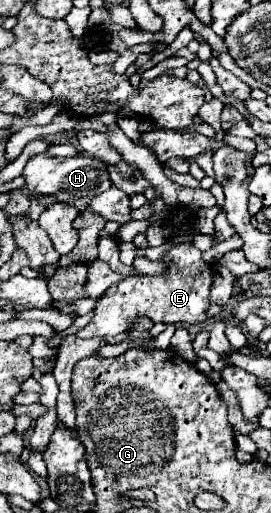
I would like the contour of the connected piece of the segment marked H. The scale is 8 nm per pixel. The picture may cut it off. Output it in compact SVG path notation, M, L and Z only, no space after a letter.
M38 154L28 160L22 176L26 180L26 188L34 196L50 196L50 198L54 198L54 202L76 206L80 212L88 210L92 196L96 196L112 186L110 178L108 178L106 164L96 158L84 158L84 156L52 158L46 154Z

